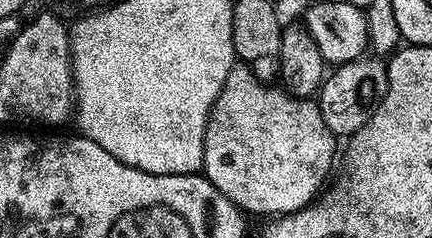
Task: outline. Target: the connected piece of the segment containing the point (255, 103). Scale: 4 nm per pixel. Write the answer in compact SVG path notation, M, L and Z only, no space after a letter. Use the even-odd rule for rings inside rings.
M248 67L234 68L232 73L227 75L227 83L223 91L215 99L213 109L209 112L209 122L205 128L205 159L203 162L203 175L209 180L230 203L236 205L238 209L249 213L273 213L269 215L284 215L299 211L304 205L312 205L315 198L322 192L326 184L325 176L329 173L329 168L333 165L333 152L337 149L337 142L334 133L328 129L324 122L318 102L304 97L294 97L292 93L273 83L266 83L253 73Z

